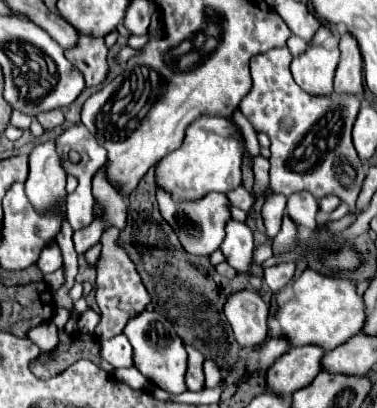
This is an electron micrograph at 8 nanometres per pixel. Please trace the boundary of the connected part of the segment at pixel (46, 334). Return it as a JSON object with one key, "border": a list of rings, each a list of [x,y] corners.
{"border":[[[51,321],[41,323],[39,327],[29,331],[29,339],[41,349],[41,351],[49,351],[57,345],[57,327]]]}

